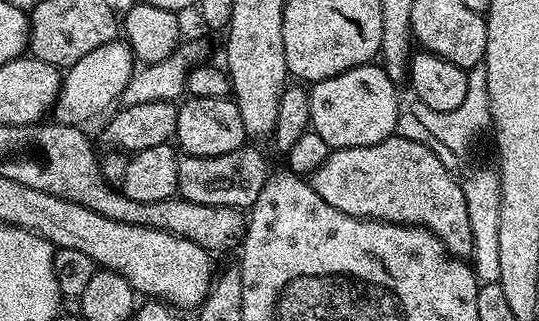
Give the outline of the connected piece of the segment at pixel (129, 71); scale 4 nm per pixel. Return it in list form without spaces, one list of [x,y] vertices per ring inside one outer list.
[[[116,40],[101,44],[101,48],[93,48],[93,52],[81,56],[77,64],[66,67],[53,107],[54,121],[66,126],[82,127],[87,124],[83,122],[97,117],[102,110],[110,111],[118,103],[121,91],[125,89],[125,84],[129,84],[136,69],[137,59],[126,41]]]

